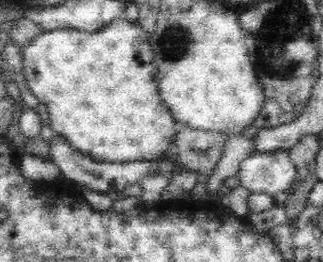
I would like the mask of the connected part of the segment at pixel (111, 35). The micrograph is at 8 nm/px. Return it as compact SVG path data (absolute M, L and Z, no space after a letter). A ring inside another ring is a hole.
M117 20L105 28L96 31L81 30L76 27L64 27L57 29L47 29L37 36L31 36L25 44L19 45L19 56L21 56L21 74L27 90L31 92L33 98L39 101L41 110L47 112L47 124L53 132L55 140L65 143L65 145L83 153L85 156L95 161L107 162L133 162L147 161L157 158L168 145L173 136L173 130L178 127L174 122L165 101L160 98L159 73L154 52L147 40L145 31L135 22L129 20Z

